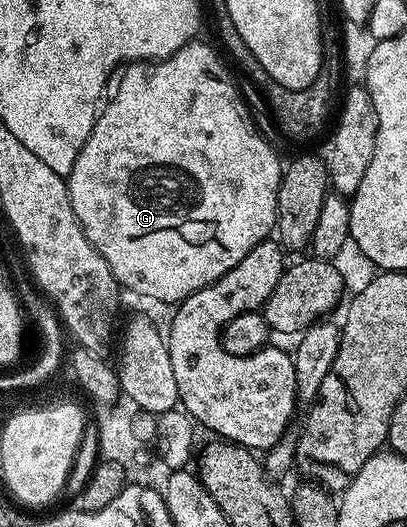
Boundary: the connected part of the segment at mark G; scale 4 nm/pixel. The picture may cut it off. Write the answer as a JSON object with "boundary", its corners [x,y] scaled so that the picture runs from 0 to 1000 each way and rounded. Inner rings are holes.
{"boundary":[[[474,80],[447,87],[425,106],[410,106],[403,114],[317,120],[302,137],[305,146],[297,148],[275,192],[243,207],[221,262],[211,262],[172,330],[162,336],[170,381],[179,387],[182,406],[211,452],[268,501],[297,548],[317,546],[344,562],[366,562],[373,569],[405,569],[408,575],[430,579],[467,558],[509,546],[514,539],[545,528],[545,520],[575,512],[575,505],[585,505],[585,497],[595,497],[595,490],[604,490],[604,482],[614,482],[614,474],[624,474],[634,459],[671,446],[693,304],[688,311],[676,285],[649,268],[607,194],[590,184],[568,140],[550,131],[538,102],[516,85]]]}

